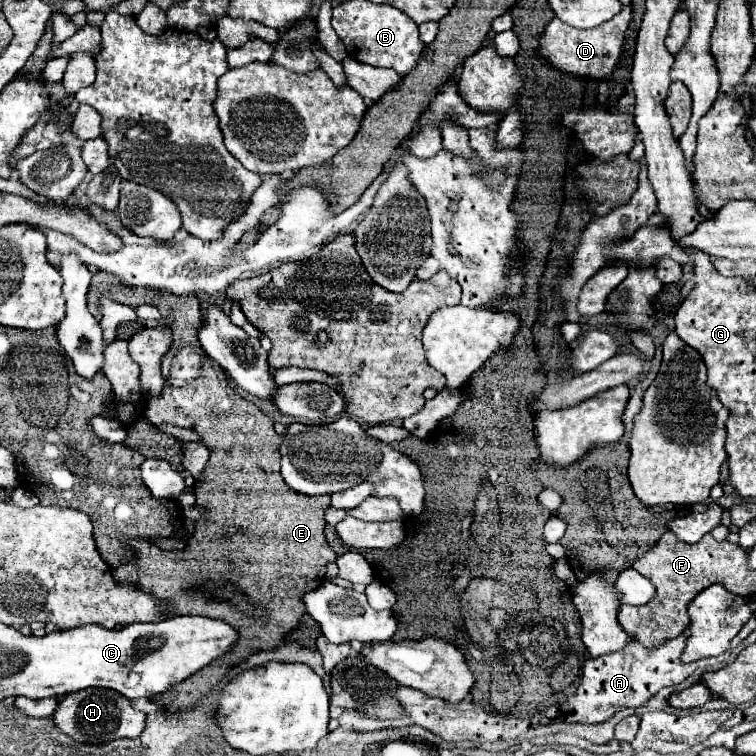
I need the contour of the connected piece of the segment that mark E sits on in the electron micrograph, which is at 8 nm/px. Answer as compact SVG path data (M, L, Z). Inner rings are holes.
M96 272L90 284L88 308L98 320L100 312L96 302L100 294L128 304L130 308L152 304L164 316L170 312L174 342L170 352L162 358L162 376L166 382L160 396L148 400L144 416L154 426L174 424L190 428L200 436L200 442L210 448L210 460L202 480L194 484L196 504L206 506L210 516L208 522L196 522L196 530L188 540L186 550L169 552L154 544L134 540L132 550L136 552L136 562L112 570L116 582L134 584L156 600L166 602L166 616L210 616L214 620L226 620L226 624L238 632L238 644L234 644L222 660L212 660L206 668L200 668L200 672L182 680L182 684L172 684L162 696L152 698L168 714L176 714L194 708L198 700L222 684L224 676L234 666L254 654L250 648L252 638L260 638L260 650L274 650L284 642L288 632L300 624L300 618L306 614L302 594L320 586L326 578L324 566L336 560L336 554L324 536L324 512L330 506L330 496L306 496L294 492L282 480L278 456L282 436L274 432L274 420L270 416L232 390L226 372L222 372L198 344L202 312L194 294L174 296L148 288L124 288L110 274ZM206 584L214 584L214 588L232 584L234 594L242 592L242 596L248 596L254 610L266 610L266 616L250 616L230 600L202 594L202 588L210 588Z

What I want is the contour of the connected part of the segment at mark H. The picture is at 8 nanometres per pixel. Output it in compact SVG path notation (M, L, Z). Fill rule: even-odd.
M88 688L74 694L66 694L52 714L54 726L80 744L106 744L118 738L138 738L144 730L144 720L146 714L136 710L128 698L118 692L100 688Z

